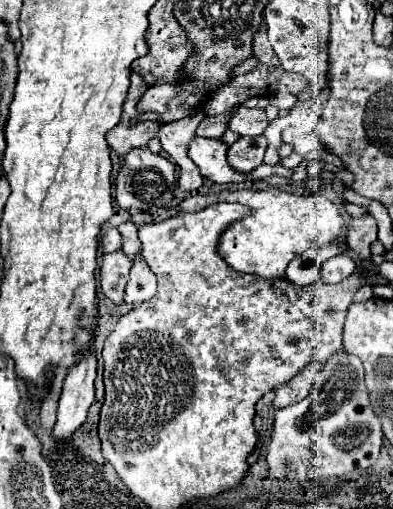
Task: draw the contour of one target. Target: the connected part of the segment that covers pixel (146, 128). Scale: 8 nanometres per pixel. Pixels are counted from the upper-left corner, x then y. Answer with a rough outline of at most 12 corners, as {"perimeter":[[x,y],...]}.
{"perimeter":[[123,119],[107,133],[119,157],[147,147],[157,123]]}

